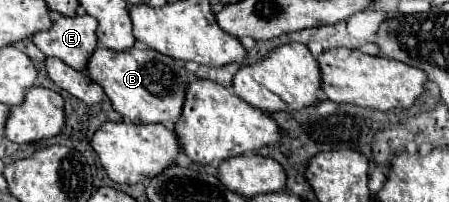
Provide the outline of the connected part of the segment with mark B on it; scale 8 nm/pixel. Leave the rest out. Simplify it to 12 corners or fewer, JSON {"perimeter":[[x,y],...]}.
{"perimeter":[[98,46],[86,64],[134,124],[174,124],[182,62],[150,48]]}

